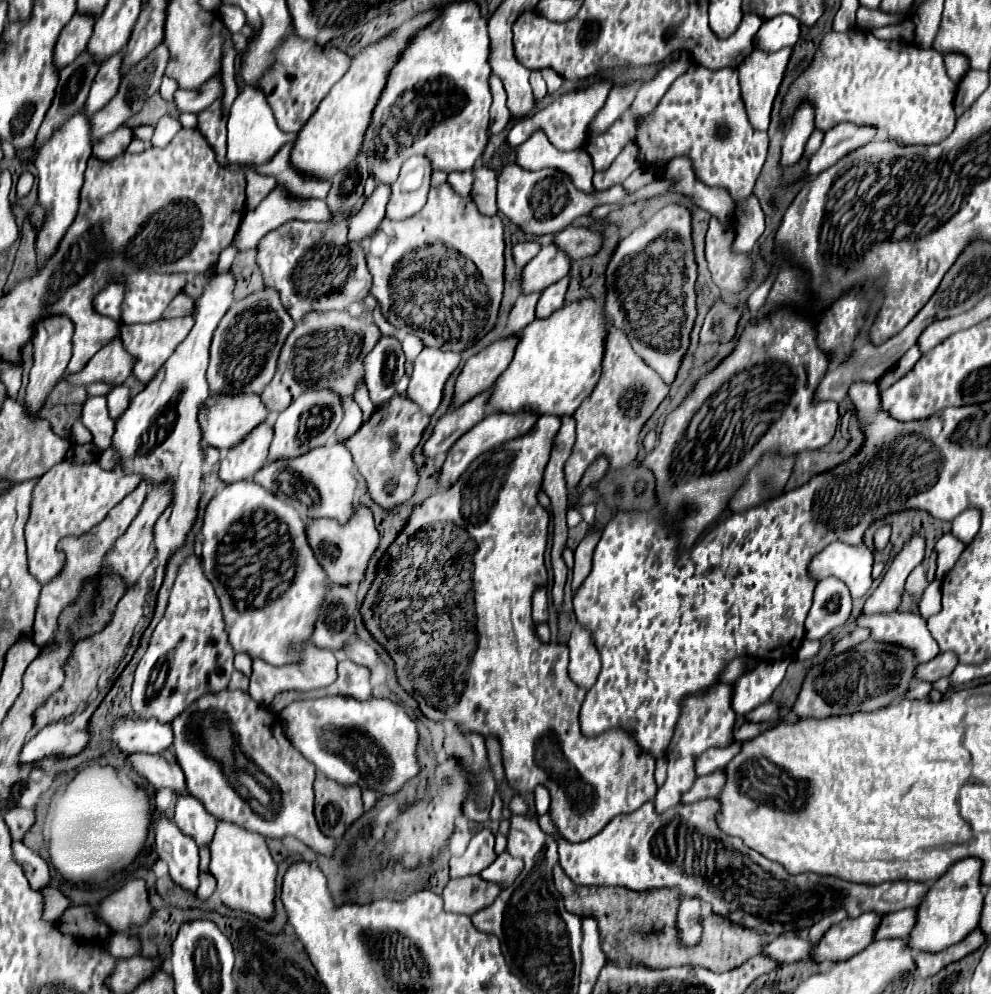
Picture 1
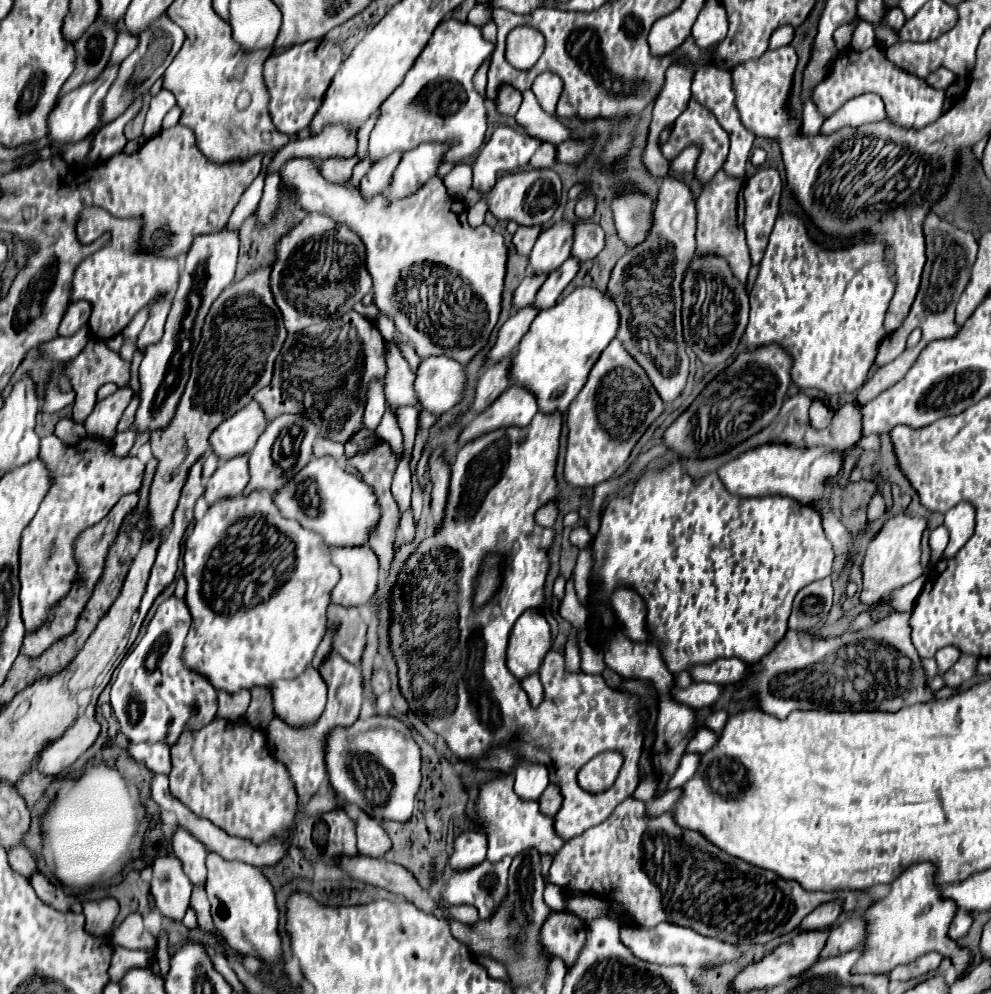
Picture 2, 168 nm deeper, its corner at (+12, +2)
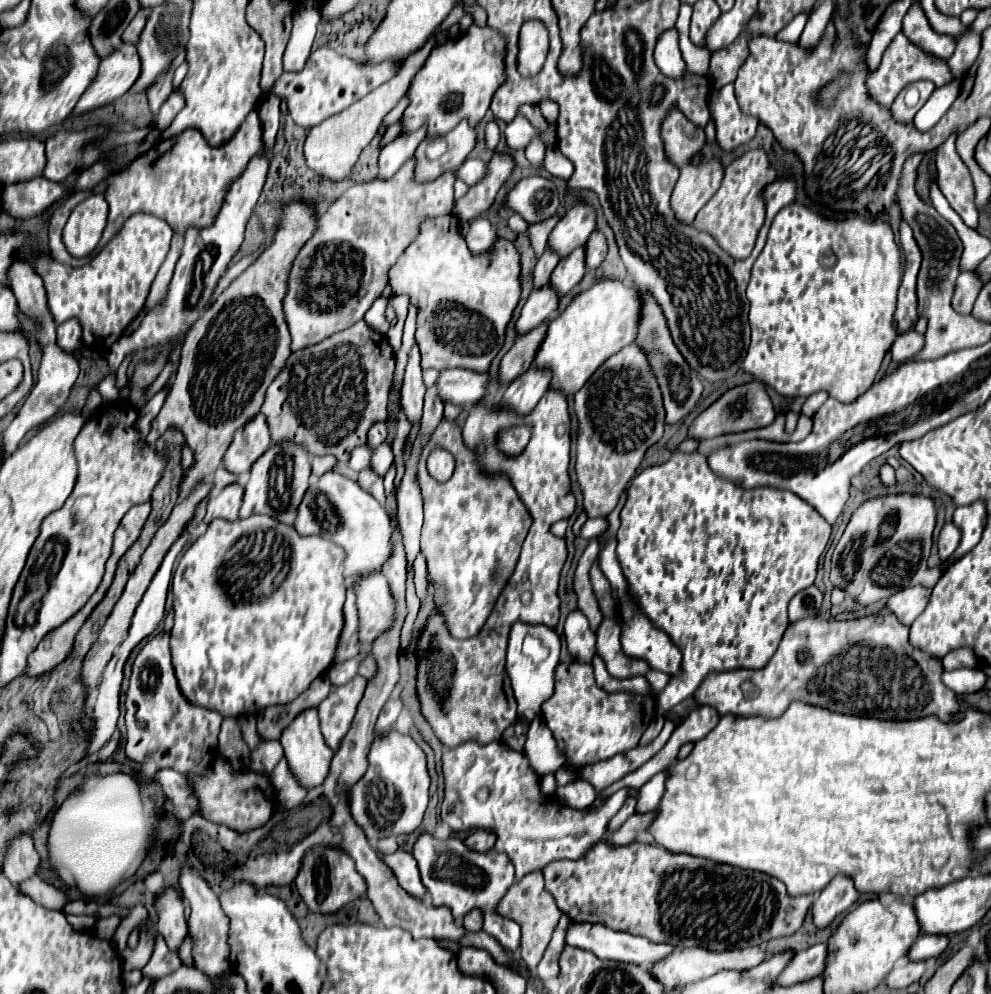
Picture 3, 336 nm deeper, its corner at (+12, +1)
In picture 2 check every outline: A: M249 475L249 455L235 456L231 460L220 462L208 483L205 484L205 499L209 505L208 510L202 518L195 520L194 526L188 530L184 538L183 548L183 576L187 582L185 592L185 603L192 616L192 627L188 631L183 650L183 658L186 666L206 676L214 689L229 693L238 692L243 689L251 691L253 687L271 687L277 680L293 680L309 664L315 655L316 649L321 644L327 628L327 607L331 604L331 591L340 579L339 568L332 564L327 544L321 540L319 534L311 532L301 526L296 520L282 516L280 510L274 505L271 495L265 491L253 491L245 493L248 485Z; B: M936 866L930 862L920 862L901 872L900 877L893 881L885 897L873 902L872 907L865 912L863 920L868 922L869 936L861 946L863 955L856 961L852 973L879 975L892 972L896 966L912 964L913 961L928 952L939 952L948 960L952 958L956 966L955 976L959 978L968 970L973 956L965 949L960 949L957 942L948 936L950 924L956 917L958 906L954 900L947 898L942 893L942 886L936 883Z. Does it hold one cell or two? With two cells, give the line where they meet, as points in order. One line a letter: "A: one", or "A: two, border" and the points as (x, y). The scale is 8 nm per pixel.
A: two, border (244, 492), (237, 495), (222, 496), (209, 505)
B: one

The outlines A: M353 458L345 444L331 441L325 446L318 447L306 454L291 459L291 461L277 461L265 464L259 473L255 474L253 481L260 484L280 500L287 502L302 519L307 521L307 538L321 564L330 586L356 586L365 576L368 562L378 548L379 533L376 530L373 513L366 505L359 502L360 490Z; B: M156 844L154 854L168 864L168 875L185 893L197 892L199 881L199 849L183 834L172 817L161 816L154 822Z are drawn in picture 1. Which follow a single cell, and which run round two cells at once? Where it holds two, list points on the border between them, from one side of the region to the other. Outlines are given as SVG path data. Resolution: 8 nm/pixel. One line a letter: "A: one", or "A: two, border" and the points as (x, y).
A: two, border (360, 504), (345, 524), (338, 524), (328, 518), (307, 521)
B: one

